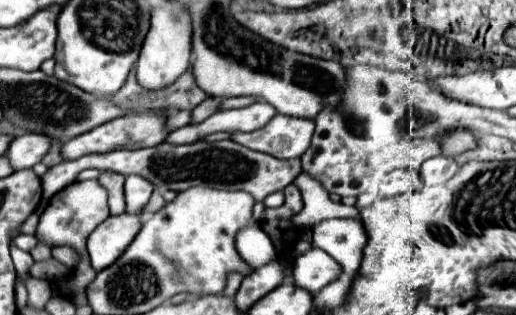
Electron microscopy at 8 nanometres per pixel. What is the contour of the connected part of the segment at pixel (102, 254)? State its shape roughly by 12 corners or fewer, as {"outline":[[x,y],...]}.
{"outline":[[134,214],[106,218],[88,238],[96,272],[114,264],[140,230]]}

